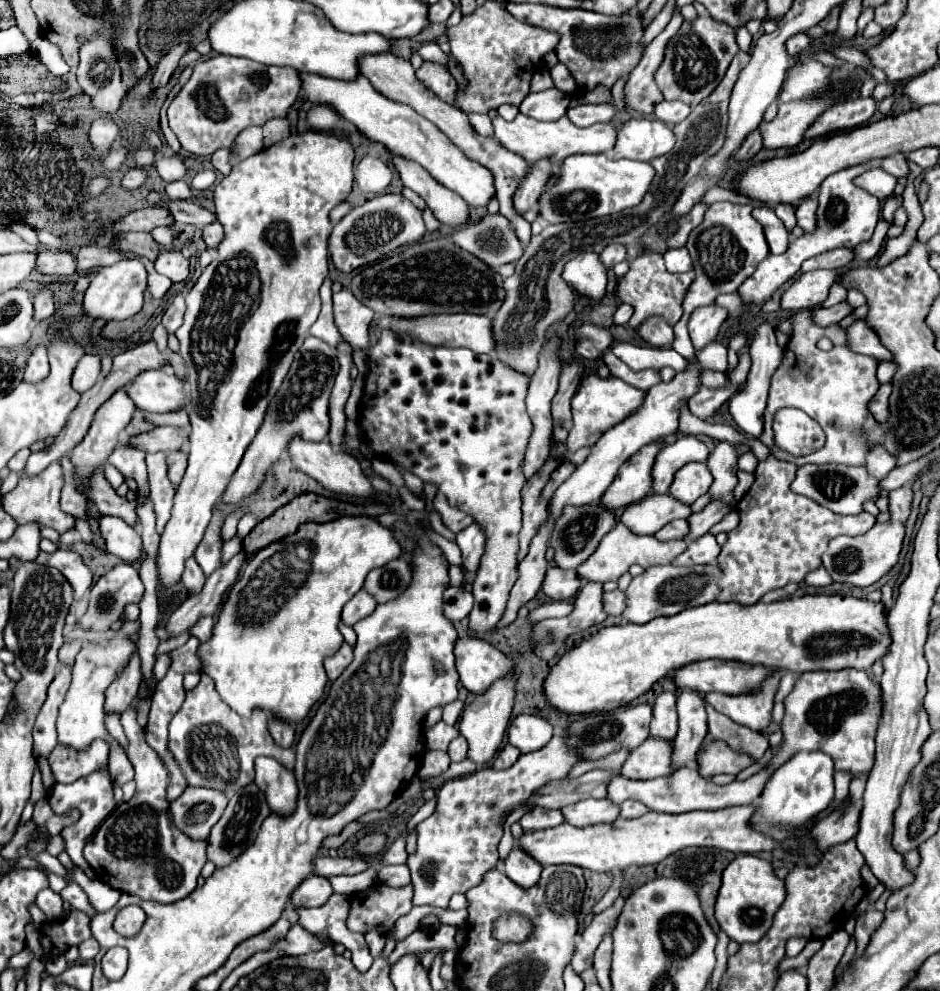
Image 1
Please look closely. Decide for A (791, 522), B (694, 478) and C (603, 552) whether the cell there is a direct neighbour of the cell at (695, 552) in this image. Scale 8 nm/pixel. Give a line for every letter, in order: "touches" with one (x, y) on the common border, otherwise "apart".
A: touches (718, 555)
B: apart
C: touches (681, 553)

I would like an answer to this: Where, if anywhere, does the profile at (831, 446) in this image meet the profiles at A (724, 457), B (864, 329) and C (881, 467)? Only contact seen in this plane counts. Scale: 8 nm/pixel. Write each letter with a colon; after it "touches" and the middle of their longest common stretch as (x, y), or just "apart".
A: apart
B: touches (858, 352)
C: touches (867, 453)

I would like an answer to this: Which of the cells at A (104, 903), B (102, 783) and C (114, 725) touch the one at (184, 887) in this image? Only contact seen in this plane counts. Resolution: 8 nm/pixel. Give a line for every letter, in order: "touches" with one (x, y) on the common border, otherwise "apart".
A: touches (109, 885)
B: touches (90, 838)
C: touches (123, 731)

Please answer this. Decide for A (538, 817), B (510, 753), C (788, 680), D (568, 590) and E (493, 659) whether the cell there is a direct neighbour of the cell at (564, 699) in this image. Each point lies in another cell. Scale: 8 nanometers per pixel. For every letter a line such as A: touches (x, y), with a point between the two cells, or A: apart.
A: apart
B: apart
C: touches (791, 671)
D: apart
E: apart

